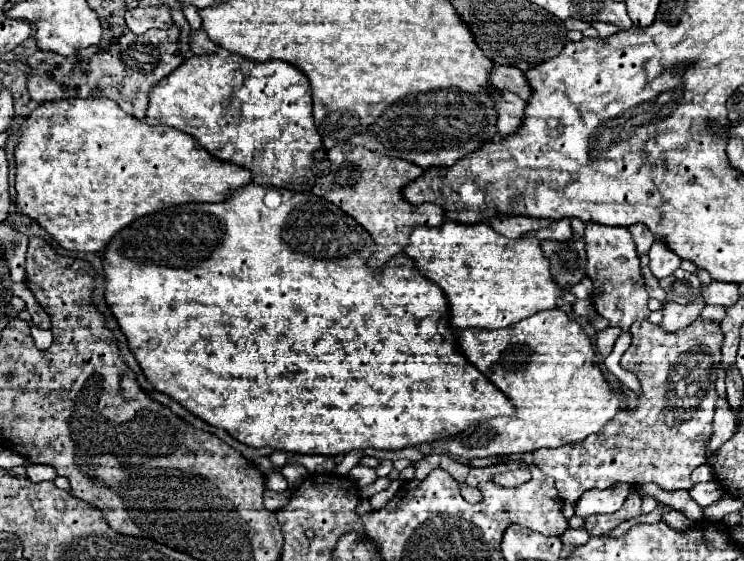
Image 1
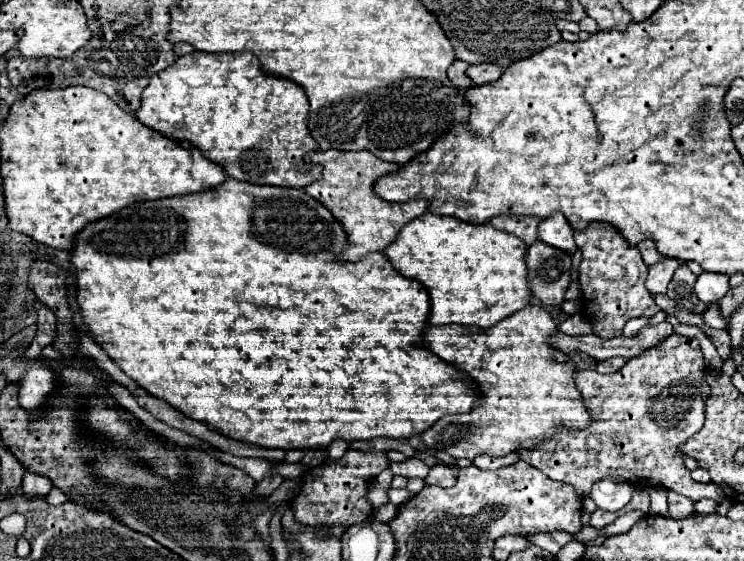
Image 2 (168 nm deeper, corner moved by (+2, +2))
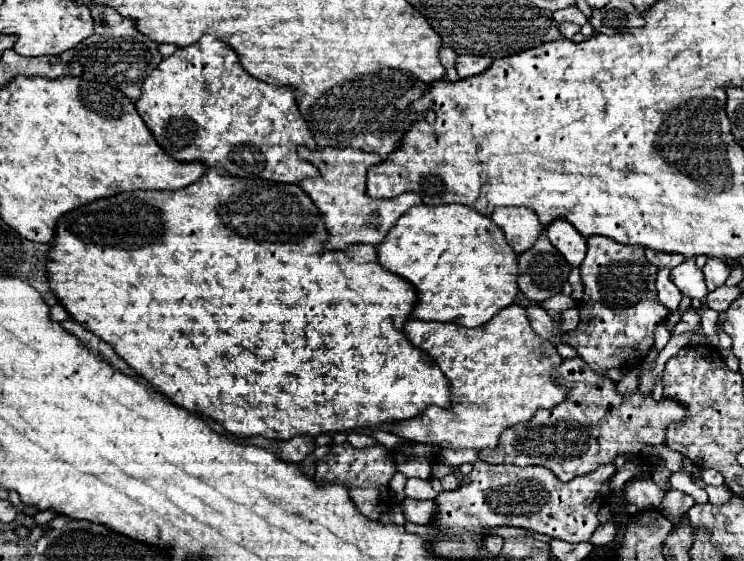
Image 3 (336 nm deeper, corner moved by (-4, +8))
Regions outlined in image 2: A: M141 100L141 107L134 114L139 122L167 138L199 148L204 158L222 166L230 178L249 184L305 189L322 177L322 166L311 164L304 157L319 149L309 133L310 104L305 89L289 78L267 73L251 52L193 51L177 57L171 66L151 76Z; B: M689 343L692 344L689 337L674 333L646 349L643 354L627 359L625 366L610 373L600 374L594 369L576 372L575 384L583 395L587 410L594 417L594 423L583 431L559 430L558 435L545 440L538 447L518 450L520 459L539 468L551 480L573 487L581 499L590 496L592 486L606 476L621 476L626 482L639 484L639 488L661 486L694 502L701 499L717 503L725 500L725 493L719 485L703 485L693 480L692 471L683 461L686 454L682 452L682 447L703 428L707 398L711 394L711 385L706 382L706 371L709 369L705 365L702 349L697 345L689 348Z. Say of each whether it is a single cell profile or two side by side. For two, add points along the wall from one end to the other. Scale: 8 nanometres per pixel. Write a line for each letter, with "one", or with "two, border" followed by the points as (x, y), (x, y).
A: one
B: one

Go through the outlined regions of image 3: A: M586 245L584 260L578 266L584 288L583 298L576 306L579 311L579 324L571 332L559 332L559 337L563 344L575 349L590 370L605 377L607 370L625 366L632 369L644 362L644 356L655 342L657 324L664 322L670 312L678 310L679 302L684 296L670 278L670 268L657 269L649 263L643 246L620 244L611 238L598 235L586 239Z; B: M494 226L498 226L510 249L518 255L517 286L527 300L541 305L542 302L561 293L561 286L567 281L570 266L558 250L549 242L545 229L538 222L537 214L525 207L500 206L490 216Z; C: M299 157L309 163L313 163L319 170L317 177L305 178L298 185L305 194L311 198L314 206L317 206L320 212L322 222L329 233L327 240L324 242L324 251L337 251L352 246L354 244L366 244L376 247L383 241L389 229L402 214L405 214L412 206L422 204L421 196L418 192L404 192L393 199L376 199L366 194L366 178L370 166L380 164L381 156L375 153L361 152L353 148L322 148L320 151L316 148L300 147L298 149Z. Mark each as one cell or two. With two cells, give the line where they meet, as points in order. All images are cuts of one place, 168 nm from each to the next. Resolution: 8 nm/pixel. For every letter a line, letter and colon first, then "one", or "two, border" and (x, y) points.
A: two, border (659, 269), (655, 280), (656, 297), (670, 311)
B: two, border (544, 232), (536, 238), (528, 250), (518, 255)
C: one

